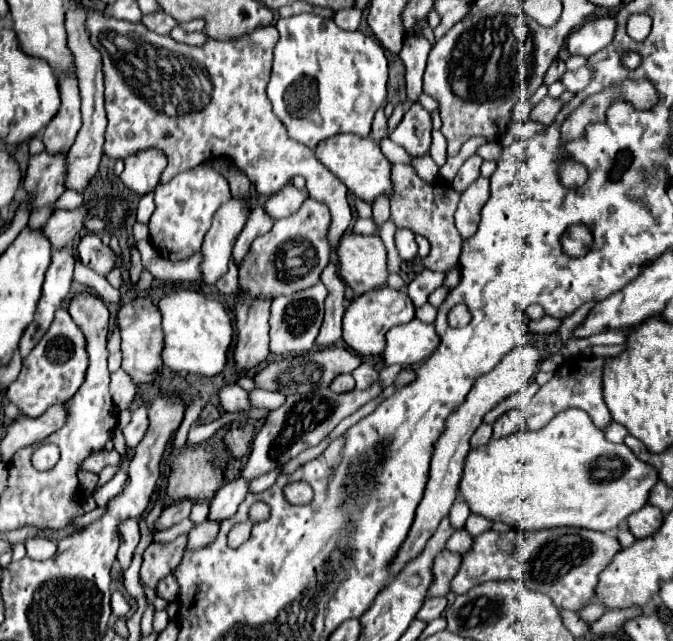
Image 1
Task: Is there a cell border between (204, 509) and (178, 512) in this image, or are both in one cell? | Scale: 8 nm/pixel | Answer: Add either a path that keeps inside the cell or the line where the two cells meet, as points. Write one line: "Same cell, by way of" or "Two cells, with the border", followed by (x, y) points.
Two cells, with the border (189, 519), (193, 508), (193, 503)

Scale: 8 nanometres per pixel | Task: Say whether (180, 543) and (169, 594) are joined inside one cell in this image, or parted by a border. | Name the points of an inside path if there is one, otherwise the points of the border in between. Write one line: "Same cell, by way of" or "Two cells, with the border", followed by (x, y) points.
Two cells, with the border (156, 589), (156, 586), (159, 584), (159, 581), (162, 581), (165, 577), (168, 577), (172, 573)

